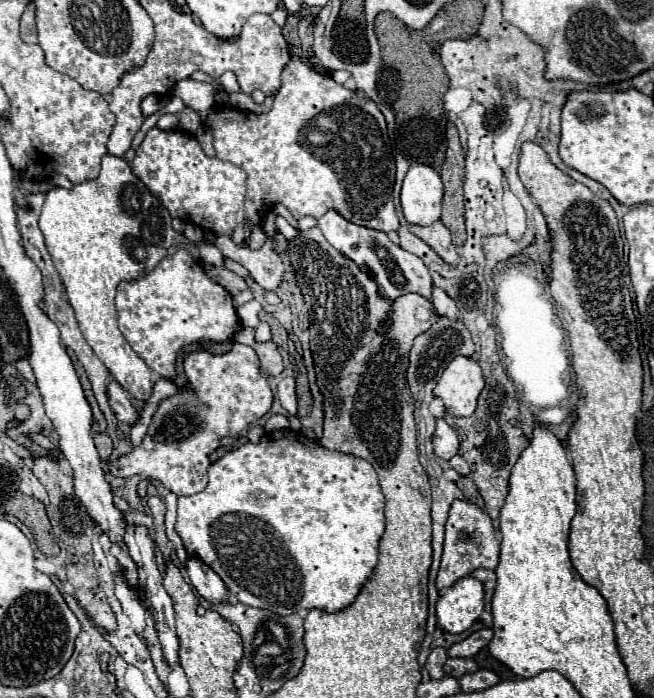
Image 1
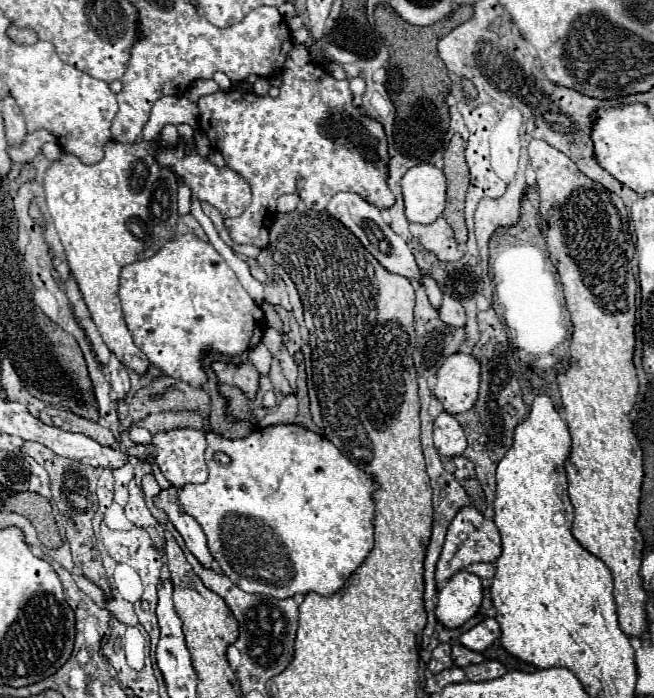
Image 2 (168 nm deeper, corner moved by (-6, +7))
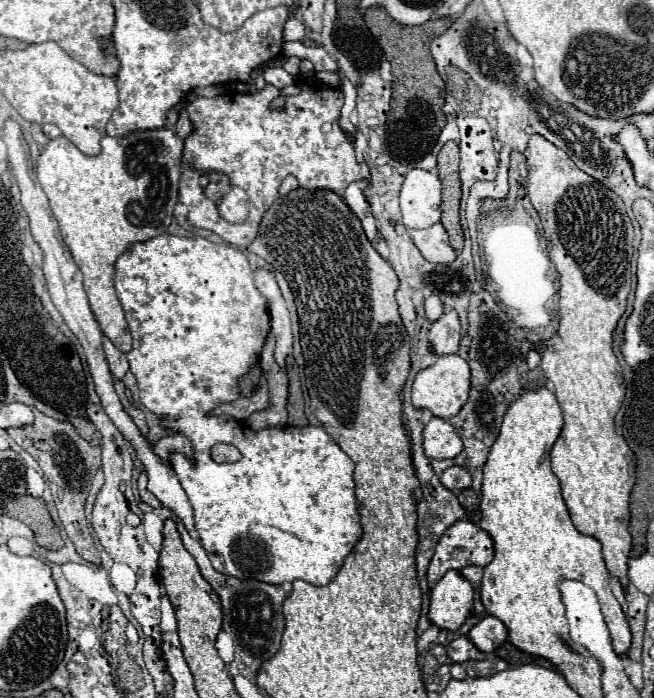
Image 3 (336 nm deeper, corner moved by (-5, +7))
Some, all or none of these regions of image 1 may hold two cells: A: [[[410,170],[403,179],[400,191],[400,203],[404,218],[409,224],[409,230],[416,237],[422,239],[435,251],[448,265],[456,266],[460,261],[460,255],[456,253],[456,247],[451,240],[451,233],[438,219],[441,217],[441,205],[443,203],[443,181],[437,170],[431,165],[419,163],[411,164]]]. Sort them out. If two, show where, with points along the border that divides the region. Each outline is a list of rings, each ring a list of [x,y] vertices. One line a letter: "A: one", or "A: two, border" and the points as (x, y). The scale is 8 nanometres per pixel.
A: two, border (437, 221), (435, 220), (426, 225), (411, 224), (409, 226)

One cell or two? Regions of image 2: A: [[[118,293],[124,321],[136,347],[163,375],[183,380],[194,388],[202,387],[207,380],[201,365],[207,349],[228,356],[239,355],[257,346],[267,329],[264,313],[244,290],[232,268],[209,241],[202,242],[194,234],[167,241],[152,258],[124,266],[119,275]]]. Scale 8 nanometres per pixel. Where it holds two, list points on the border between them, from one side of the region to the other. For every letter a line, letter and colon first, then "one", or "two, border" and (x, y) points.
A: one

